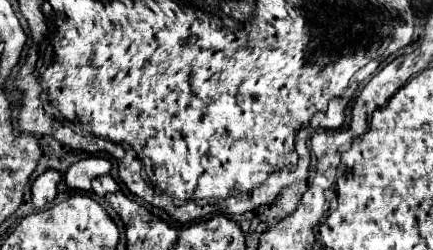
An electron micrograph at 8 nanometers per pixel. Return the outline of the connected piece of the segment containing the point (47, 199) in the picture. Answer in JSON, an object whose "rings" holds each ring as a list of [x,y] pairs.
{"rings":[[[45,171],[43,175],[39,175],[33,181],[31,187],[31,201],[37,209],[45,209],[57,195],[57,181],[59,181],[59,173],[57,171]]]}

